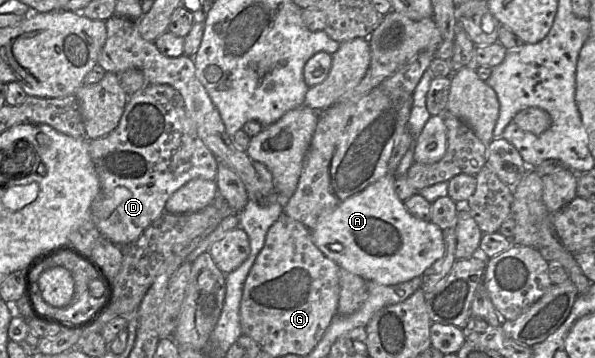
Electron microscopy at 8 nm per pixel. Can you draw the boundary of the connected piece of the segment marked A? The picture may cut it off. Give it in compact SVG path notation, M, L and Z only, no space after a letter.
M409 131L403 133L395 142L388 173L343 201L310 230L313 243L326 257L367 282L381 285L407 282L422 276L445 252L445 232L433 222L411 215L394 190L396 169L412 145L413 135Z

